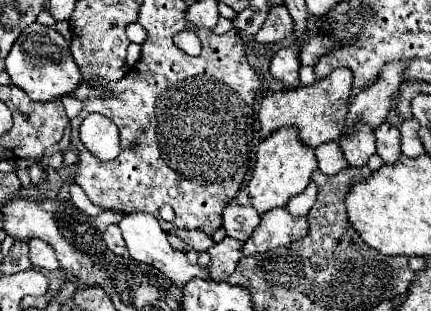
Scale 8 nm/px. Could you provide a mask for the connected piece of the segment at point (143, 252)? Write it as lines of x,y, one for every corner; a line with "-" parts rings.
135,212
135,214
123,214
121,222
119,222
119,228
121,228
121,234
123,234
123,240
127,244
127,250
131,254
133,260
137,262
145,262
149,266
155,266
157,270
161,270
169,280
173,280
177,286
185,286
191,278
199,276
199,278
209,278
209,270
203,268
203,266
197,266
197,264
189,264
187,262
187,256
185,252
177,252
169,246
167,242
167,236
165,236
165,230
161,228
159,220
151,214
143,214
143,212

